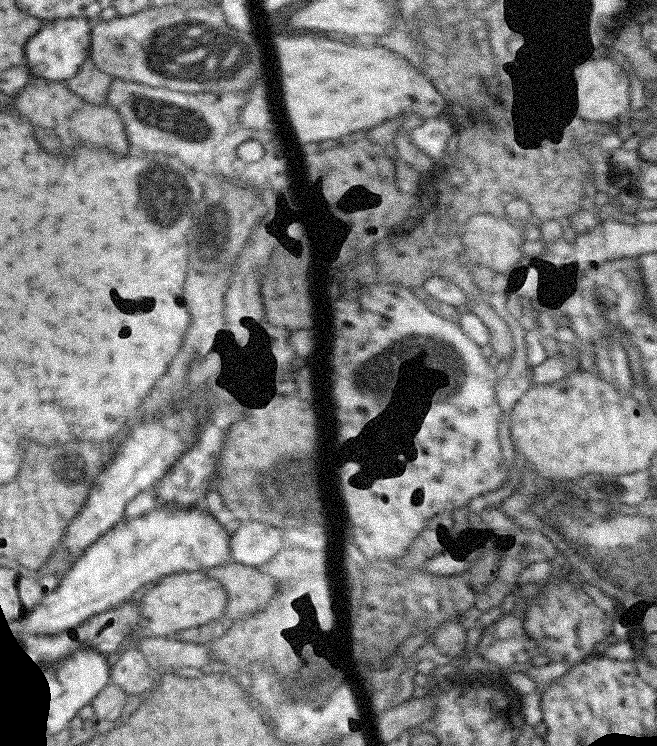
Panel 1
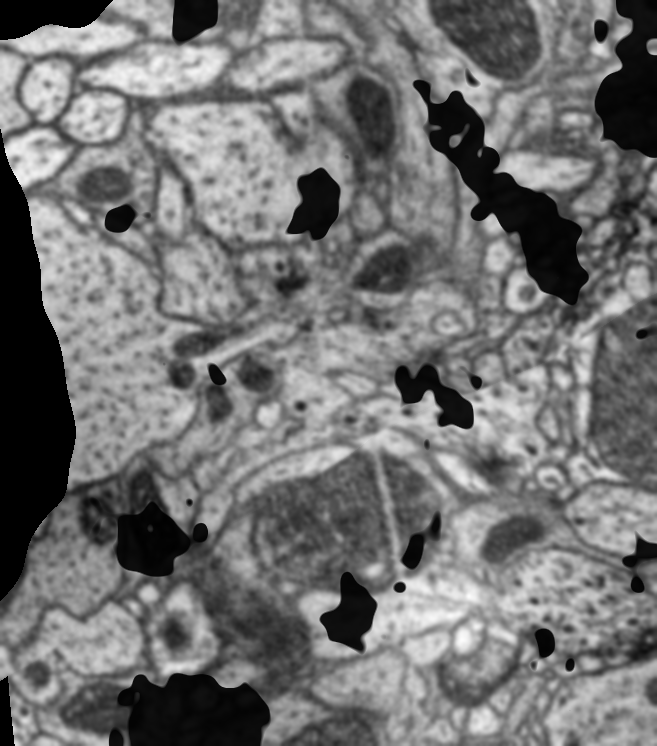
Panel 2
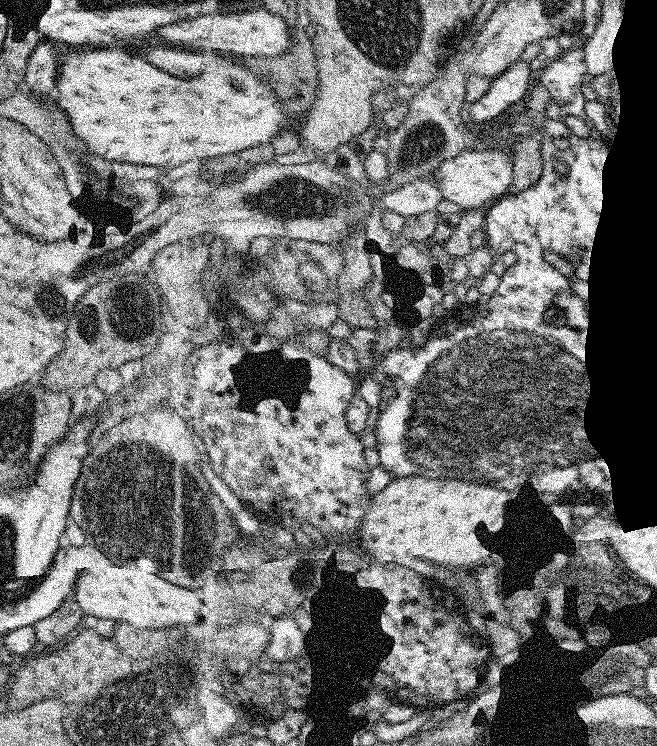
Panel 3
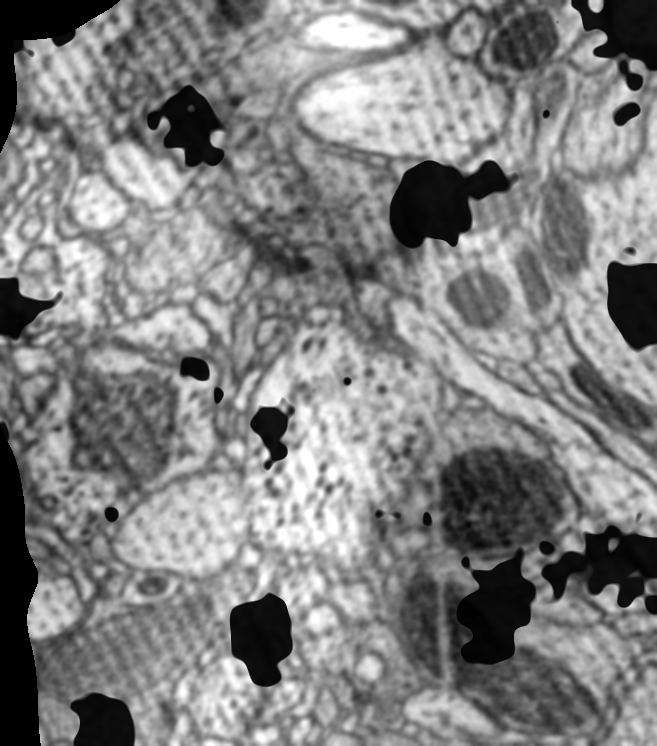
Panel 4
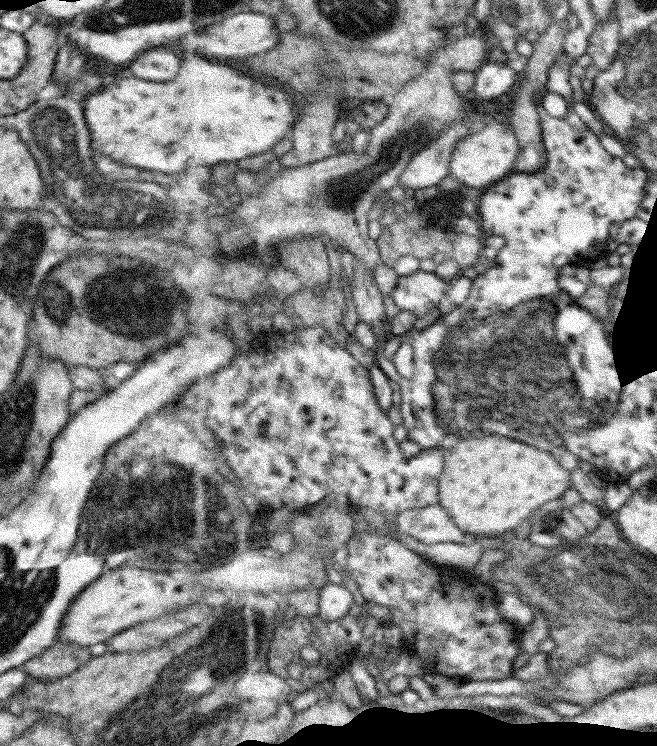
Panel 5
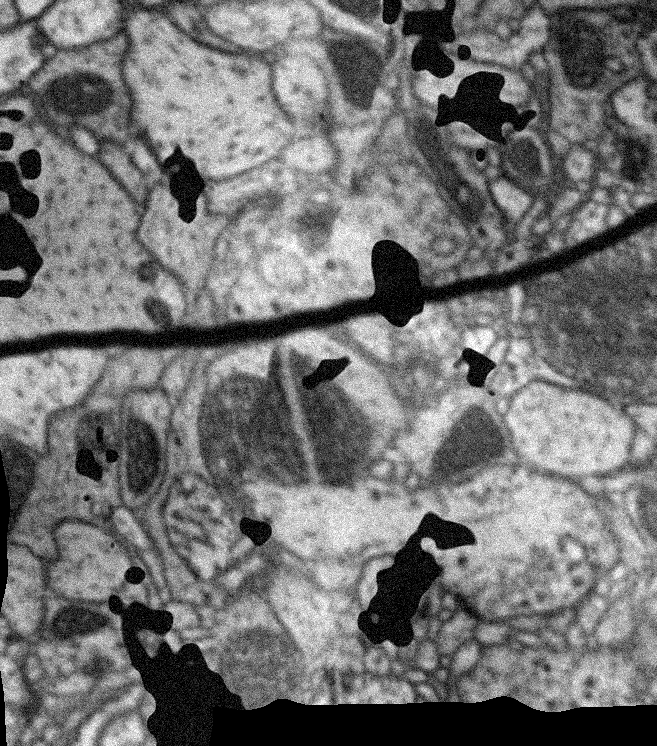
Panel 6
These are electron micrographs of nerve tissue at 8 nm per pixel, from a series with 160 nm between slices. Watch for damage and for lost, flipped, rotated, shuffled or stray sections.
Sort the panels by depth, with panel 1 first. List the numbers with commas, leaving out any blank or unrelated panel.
1, 4, 5, 3, 2, 6

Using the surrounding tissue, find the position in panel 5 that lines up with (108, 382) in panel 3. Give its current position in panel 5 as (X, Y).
(105, 391)

